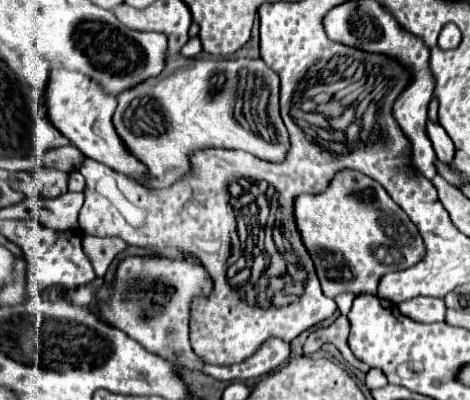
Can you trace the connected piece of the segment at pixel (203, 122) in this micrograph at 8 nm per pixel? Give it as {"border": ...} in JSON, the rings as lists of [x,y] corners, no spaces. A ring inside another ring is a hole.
{"border":[[[169,37],[169,61],[163,73],[155,79],[147,79],[139,87],[121,93],[115,111],[115,129],[127,149],[149,167],[153,181],[151,187],[171,187],[179,179],[191,173],[189,155],[199,149],[241,149],[259,159],[281,163],[289,151],[289,135],[281,127],[279,117],[279,77],[261,59],[223,59],[223,61],[197,61],[181,57],[179,51],[185,39],[177,41]],[[239,69],[253,69],[263,73],[269,93],[273,95],[273,127],[279,133],[277,145],[265,145],[265,141],[249,129],[243,129],[233,117],[233,103],[237,99]]]}

